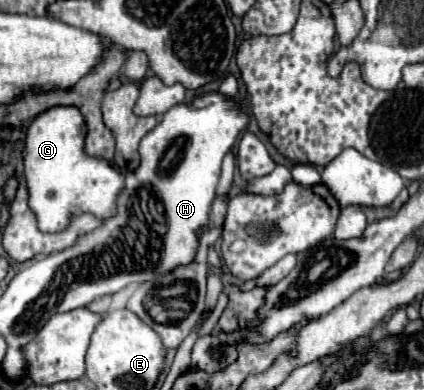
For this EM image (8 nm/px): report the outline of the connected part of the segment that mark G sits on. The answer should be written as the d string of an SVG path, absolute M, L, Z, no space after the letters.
M56 107L56 109L48 109L48 113L42 113L40 117L36 117L36 119L30 123L28 131L26 131L24 179L26 179L26 185L28 185L28 205L30 205L30 209L34 211L36 219L38 219L38 229L44 231L44 233L58 233L58 231L64 231L64 229L68 227L70 219L72 219L74 215L78 215L78 213L92 213L94 217L98 217L98 219L102 219L102 221L108 219L108 217L112 217L112 215L116 213L116 199L118 199L118 195L120 195L120 191L122 191L122 187L124 187L124 173L120 173L118 167L112 167L112 163L106 161L106 159L96 159L96 161L92 161L92 157L84 151L84 137L86 137L84 117L82 117L82 113L80 113L76 107Z

